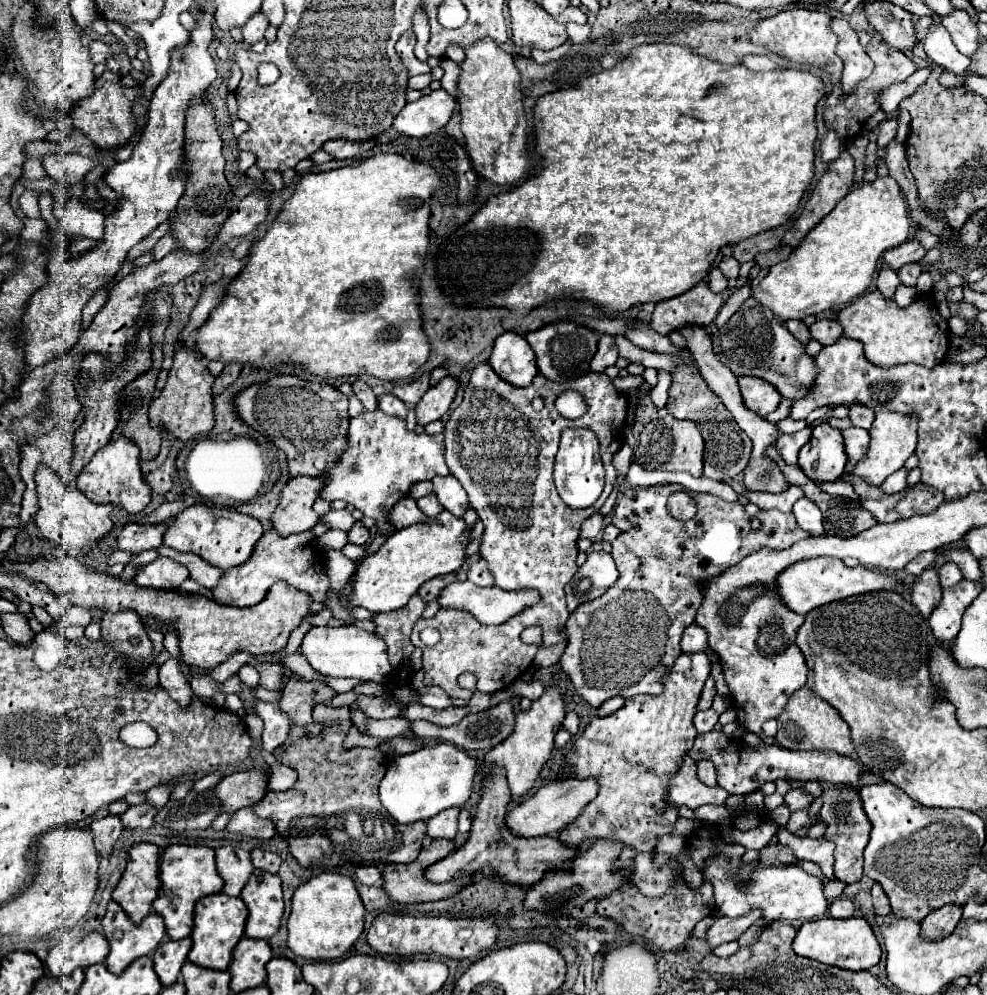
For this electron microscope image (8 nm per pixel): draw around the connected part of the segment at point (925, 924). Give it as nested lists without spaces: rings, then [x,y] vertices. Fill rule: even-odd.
[[[946,905],[946,907],[934,909],[930,915],[922,919],[922,937],[926,939],[946,937],[948,933],[954,931],[960,917],[962,917],[962,907],[958,905]]]

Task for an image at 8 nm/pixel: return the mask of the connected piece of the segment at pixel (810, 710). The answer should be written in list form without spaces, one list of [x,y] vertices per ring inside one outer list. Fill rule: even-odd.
[[[808,687],[796,691],[786,703],[782,715],[778,717],[778,733],[776,741],[784,749],[792,751],[834,751],[838,755],[852,755],[854,743],[850,737],[850,727],[842,721],[838,711],[830,707],[826,701],[816,697]]]

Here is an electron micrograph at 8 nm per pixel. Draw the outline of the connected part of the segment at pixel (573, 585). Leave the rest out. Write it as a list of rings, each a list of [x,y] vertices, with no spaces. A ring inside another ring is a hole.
[[[594,551],[588,555],[586,563],[576,571],[576,575],[566,585],[568,609],[574,611],[580,603],[592,601],[606,593],[606,589],[618,579],[618,569],[614,559],[606,551]]]

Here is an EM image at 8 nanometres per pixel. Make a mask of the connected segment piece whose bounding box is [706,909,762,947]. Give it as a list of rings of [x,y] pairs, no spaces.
[[[758,909],[750,911],[748,915],[742,915],[742,917],[736,917],[736,919],[730,919],[730,917],[720,917],[716,919],[716,923],[708,929],[708,935],[706,935],[706,941],[710,947],[718,947],[720,943],[726,943],[726,941],[734,941],[738,939],[756,919],[760,919],[762,913]]]

